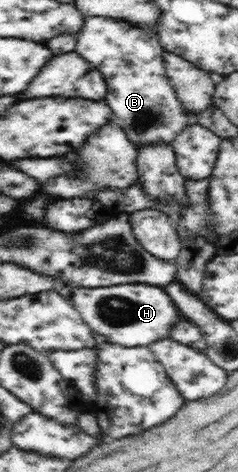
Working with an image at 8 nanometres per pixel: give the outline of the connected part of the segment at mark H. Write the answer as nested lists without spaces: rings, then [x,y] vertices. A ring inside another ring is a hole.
[[[116,284],[98,288],[63,286],[59,291],[69,299],[70,304],[74,305],[95,334],[125,347],[148,347],[157,340],[166,339],[170,334],[170,328],[184,318],[164,289],[150,284]]]

